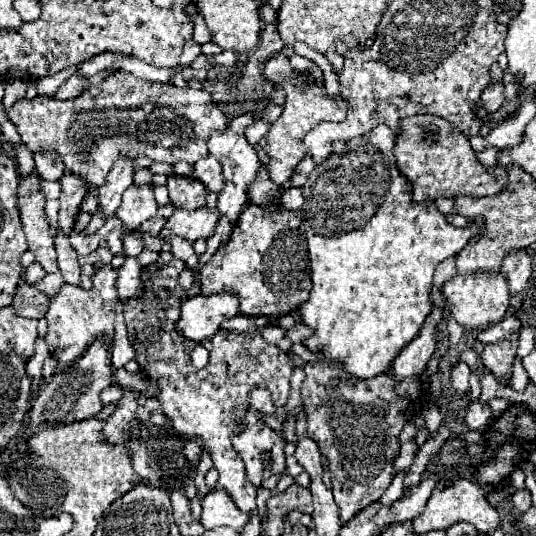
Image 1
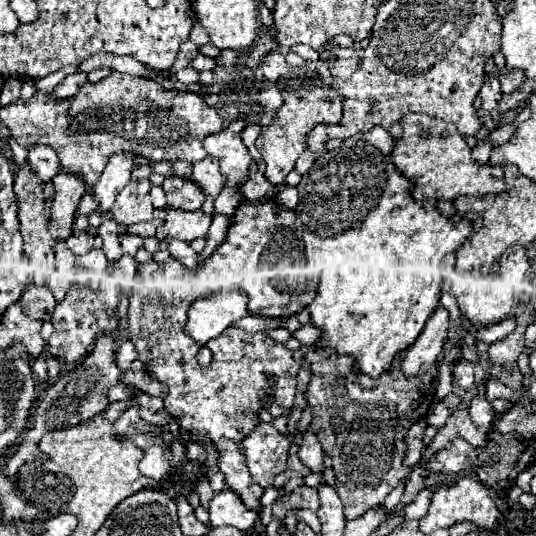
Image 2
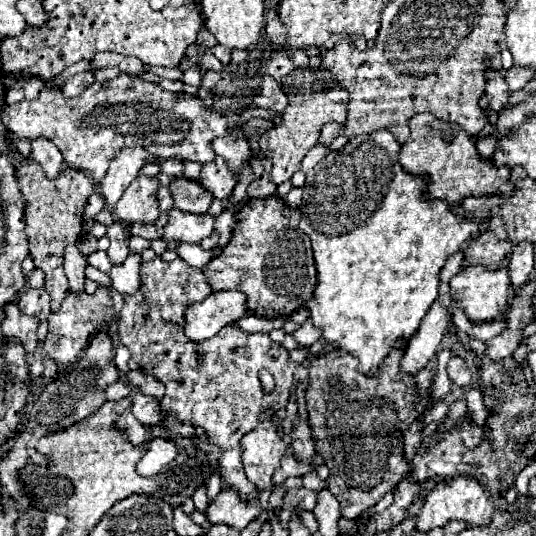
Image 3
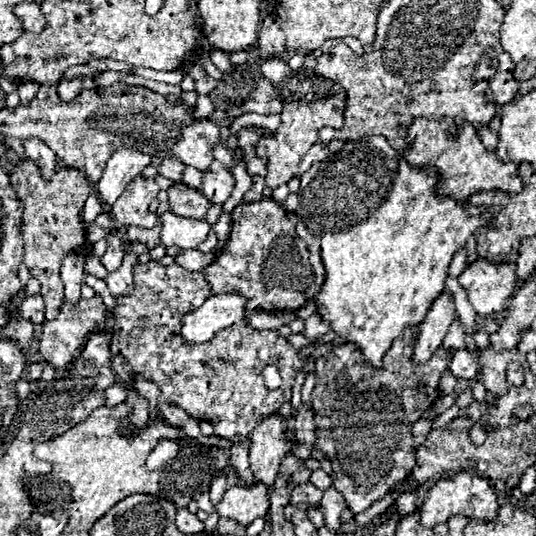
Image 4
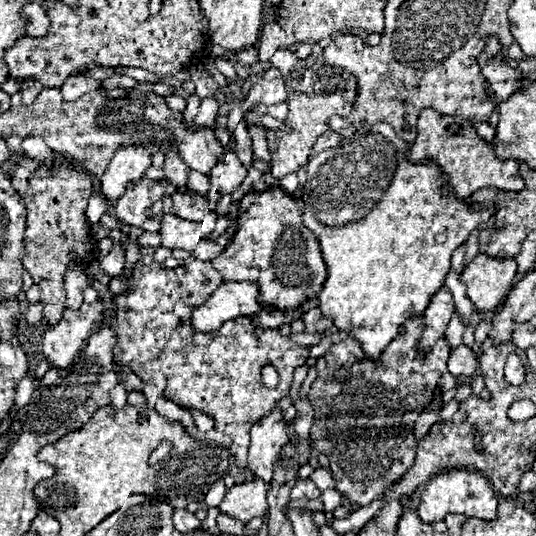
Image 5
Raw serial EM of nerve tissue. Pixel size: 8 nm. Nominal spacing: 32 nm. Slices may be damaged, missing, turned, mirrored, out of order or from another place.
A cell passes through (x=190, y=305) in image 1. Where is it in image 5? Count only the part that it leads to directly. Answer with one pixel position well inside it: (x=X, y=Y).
(x=235, y=300)

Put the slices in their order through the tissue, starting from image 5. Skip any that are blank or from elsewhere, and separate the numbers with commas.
5, 4, 3, 2, 1

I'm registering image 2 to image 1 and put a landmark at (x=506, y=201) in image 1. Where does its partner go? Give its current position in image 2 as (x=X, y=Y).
(x=501, y=201)

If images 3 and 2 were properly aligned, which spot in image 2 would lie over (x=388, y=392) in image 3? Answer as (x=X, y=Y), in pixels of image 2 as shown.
(x=393, y=392)

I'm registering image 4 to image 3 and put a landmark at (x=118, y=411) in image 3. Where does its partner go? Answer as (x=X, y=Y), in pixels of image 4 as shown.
(x=113, y=415)

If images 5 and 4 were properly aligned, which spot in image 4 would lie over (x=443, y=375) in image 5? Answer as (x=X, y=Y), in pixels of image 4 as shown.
(x=445, y=377)

